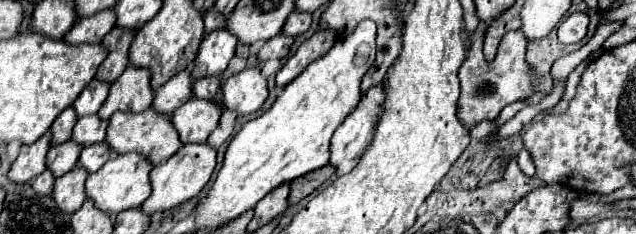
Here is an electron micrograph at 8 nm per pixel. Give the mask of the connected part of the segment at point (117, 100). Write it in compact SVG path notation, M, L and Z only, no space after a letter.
M127 67L125 73L111 83L109 95L103 103L103 107L97 111L97 115L107 121L115 111L131 111L141 113L151 107L153 91L149 85L149 71L147 69L135 69Z

